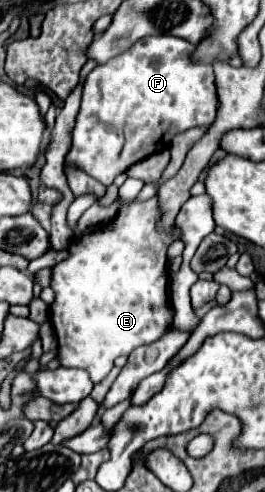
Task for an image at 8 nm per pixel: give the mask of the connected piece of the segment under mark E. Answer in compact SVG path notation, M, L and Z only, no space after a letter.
M151 197L147 201L133 201L125 207L121 207L117 211L117 217L113 217L107 225L103 225L101 229L95 229L95 231L87 231L79 237L73 237L71 239L71 245L67 247L69 251L69 257L63 259L61 263L57 263L53 269L51 269L51 289L55 291L55 301L51 305L51 323L55 327L55 335L57 335L57 341L59 341L59 347L57 347L57 361L59 365L63 367L81 367L85 369L89 375L91 375L91 381L93 383L99 383L111 369L113 369L113 361L119 357L119 355L129 355L133 349L141 347L141 345L149 345L153 341L157 341L159 337L163 337L163 333L171 327L173 323L173 309L171 309L171 297L169 297L169 275L167 275L167 249L173 241L179 241L181 239L181 229L177 223L173 223L171 227L163 229L159 227L159 221L163 217L163 209L161 209L161 203L157 197Z

